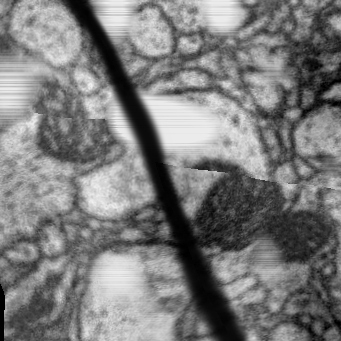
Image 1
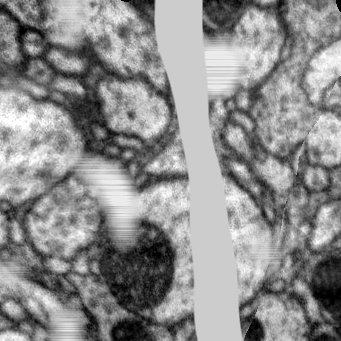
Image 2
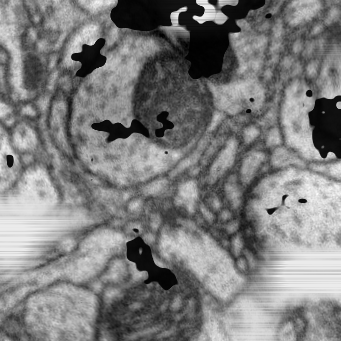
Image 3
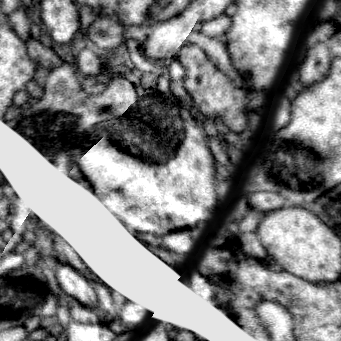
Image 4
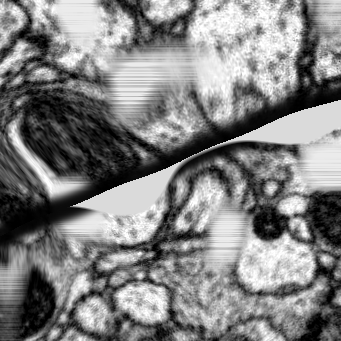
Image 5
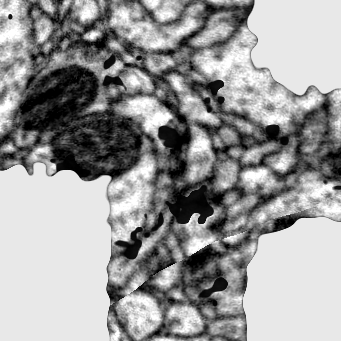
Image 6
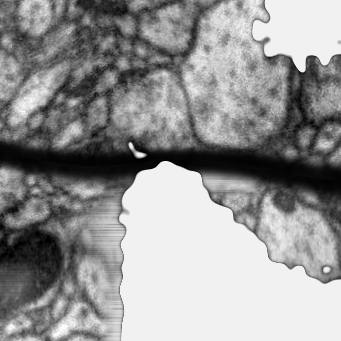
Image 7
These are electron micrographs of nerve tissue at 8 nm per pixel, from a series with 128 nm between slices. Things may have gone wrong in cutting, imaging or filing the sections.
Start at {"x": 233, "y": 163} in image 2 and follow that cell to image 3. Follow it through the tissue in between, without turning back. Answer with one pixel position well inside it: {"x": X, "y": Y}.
{"x": 58, "y": 109}

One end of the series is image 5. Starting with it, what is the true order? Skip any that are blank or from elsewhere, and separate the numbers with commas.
5, 7, 2, 4, 1, 3, 6

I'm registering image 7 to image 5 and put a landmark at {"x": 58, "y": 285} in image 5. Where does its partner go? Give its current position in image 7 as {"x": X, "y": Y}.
{"x": 67, "y": 246}

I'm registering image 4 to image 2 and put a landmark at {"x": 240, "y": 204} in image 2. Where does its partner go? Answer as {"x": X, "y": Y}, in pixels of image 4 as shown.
{"x": 181, "y": 210}

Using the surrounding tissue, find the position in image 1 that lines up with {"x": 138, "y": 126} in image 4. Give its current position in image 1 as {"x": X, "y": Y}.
{"x": 254, "y": 207}

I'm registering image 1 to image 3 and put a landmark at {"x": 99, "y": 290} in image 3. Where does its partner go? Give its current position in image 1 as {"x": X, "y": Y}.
{"x": 73, "y": 61}

